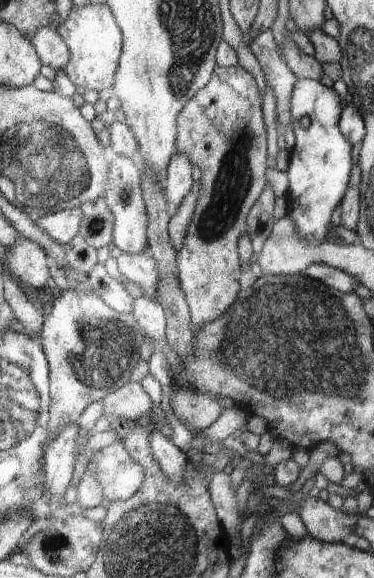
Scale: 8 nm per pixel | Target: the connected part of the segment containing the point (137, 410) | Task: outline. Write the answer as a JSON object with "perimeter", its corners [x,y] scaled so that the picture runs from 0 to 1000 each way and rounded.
{"perimeter":[[[334,661],[286,687],[273,690],[278,718],[313,720],[326,725],[374,728],[404,716],[409,696],[388,678],[377,661]]]}

